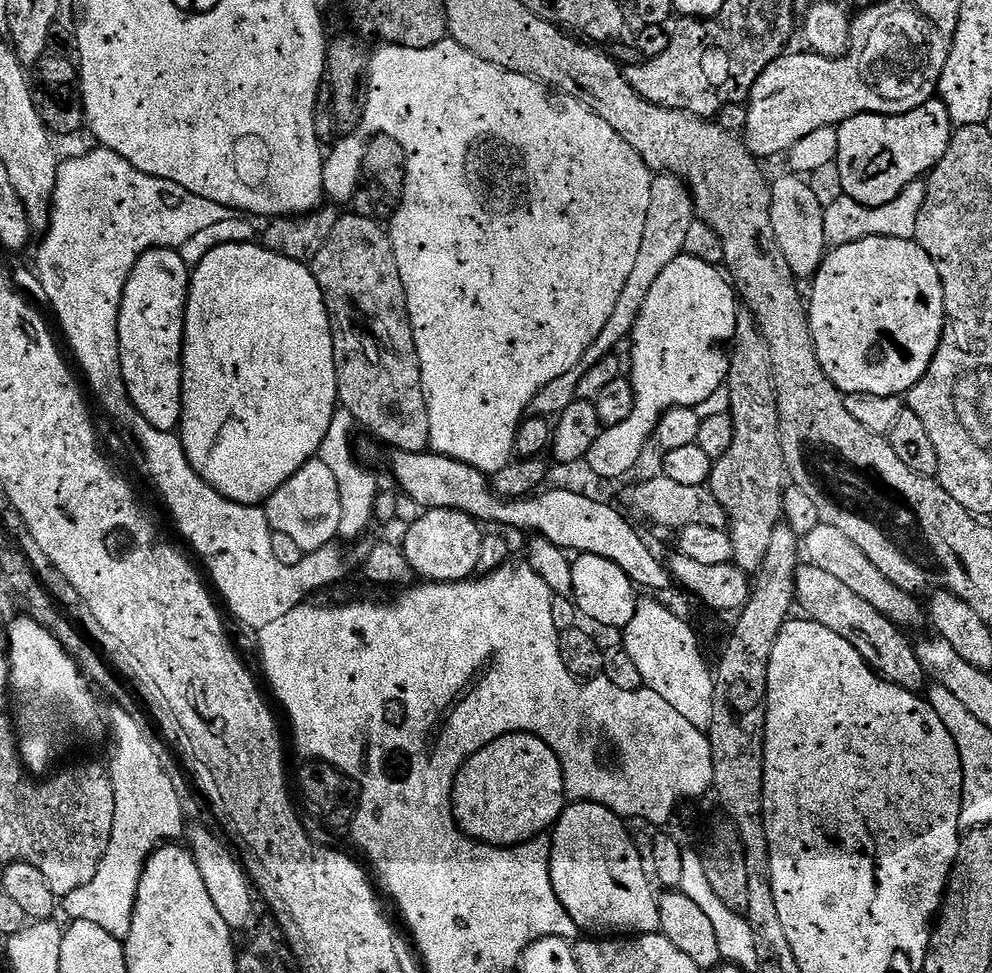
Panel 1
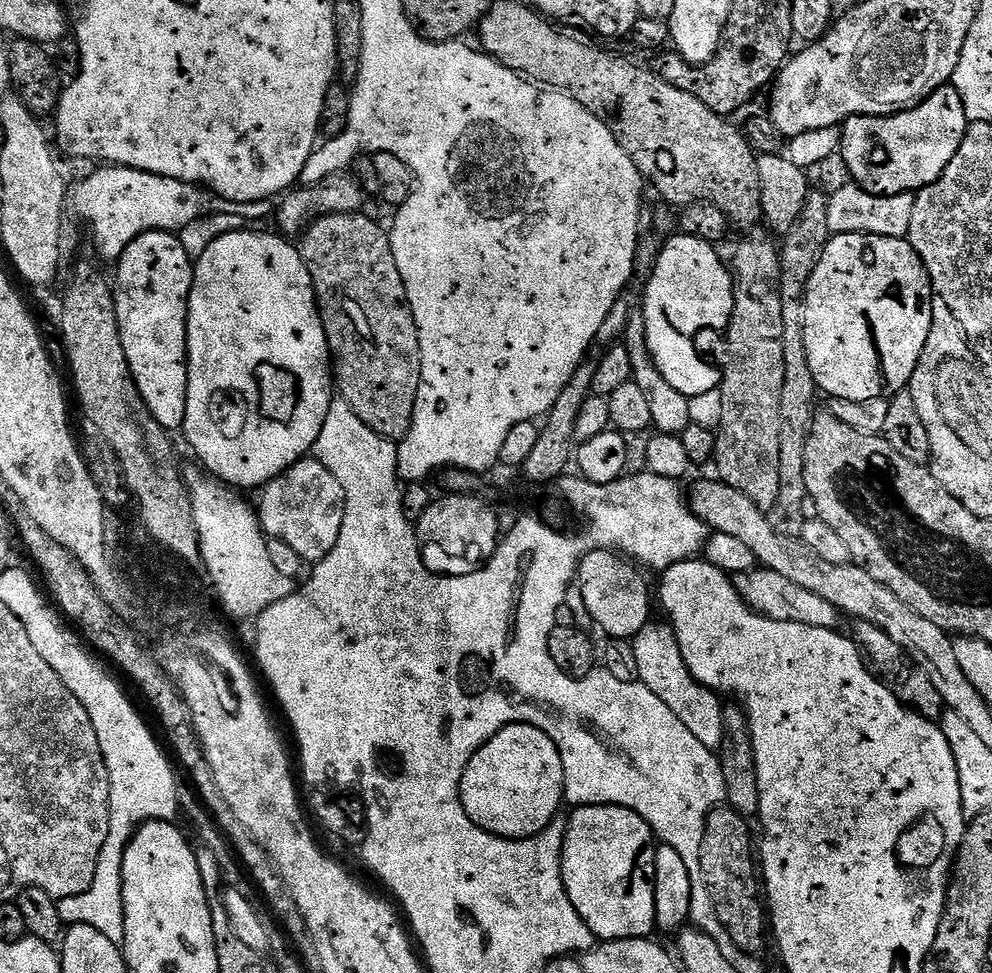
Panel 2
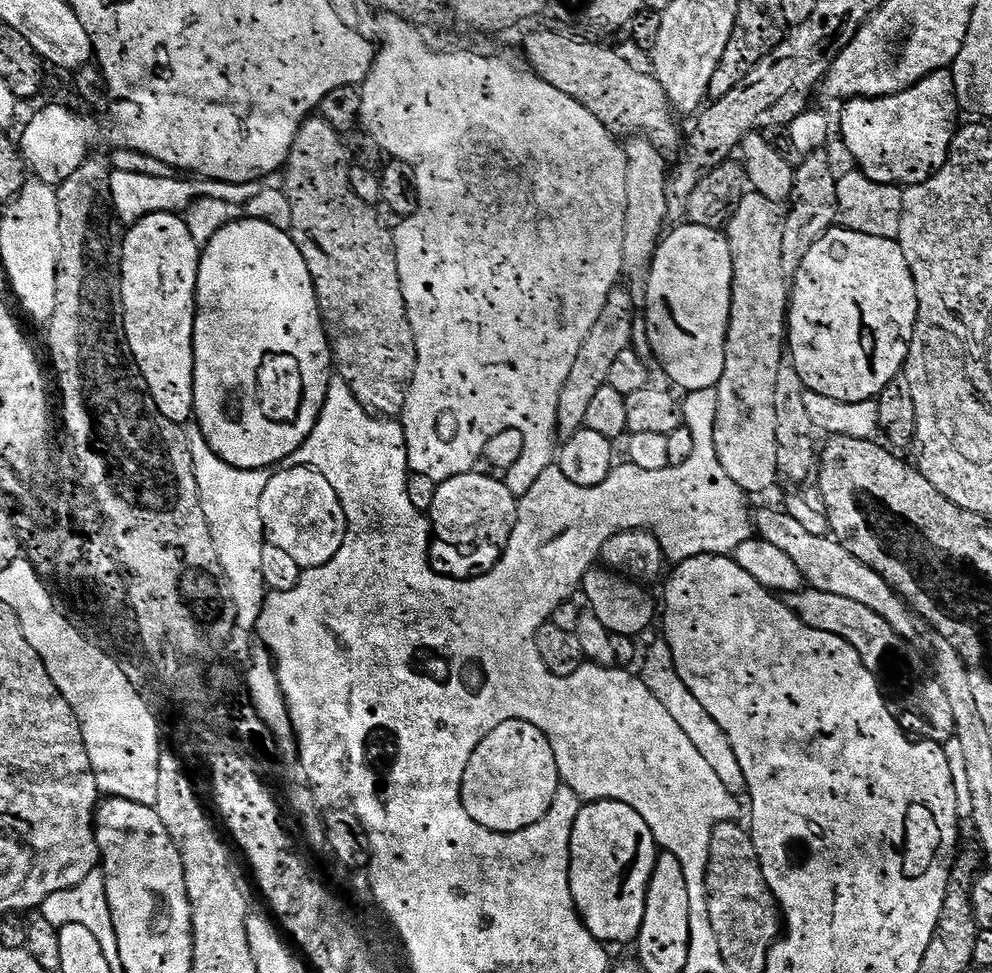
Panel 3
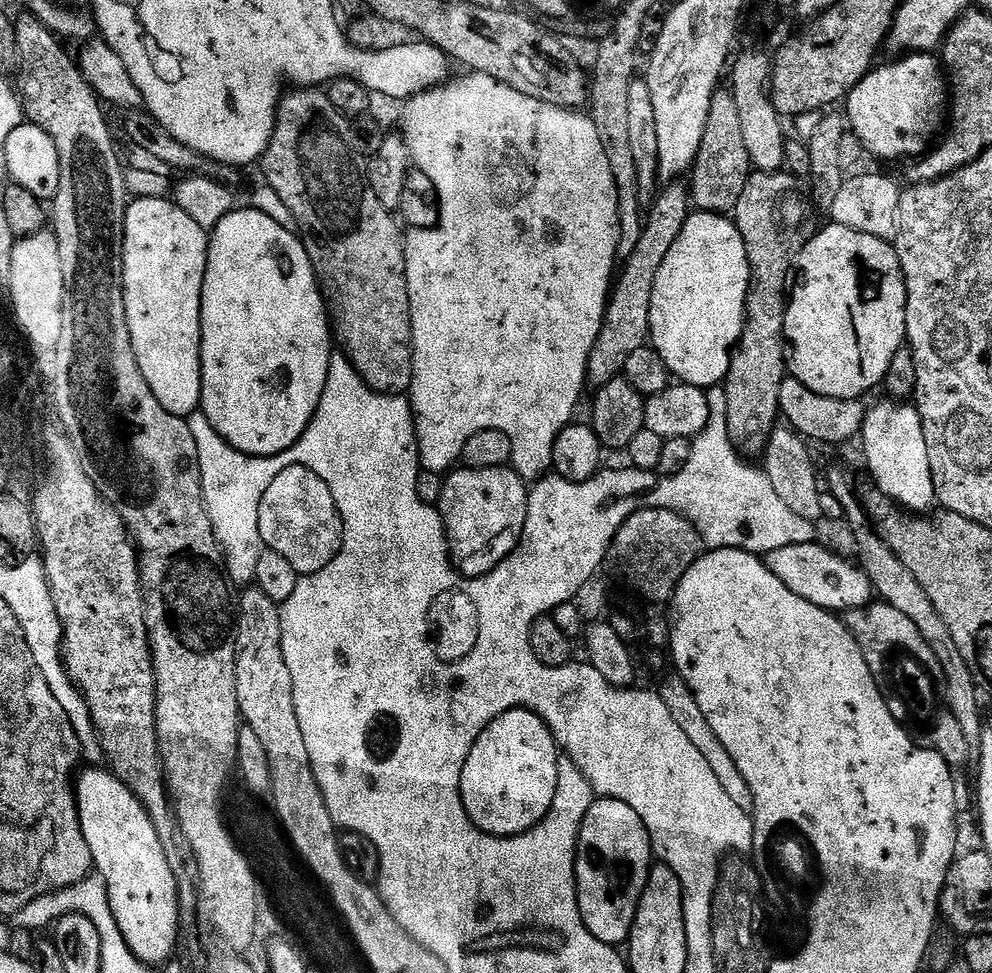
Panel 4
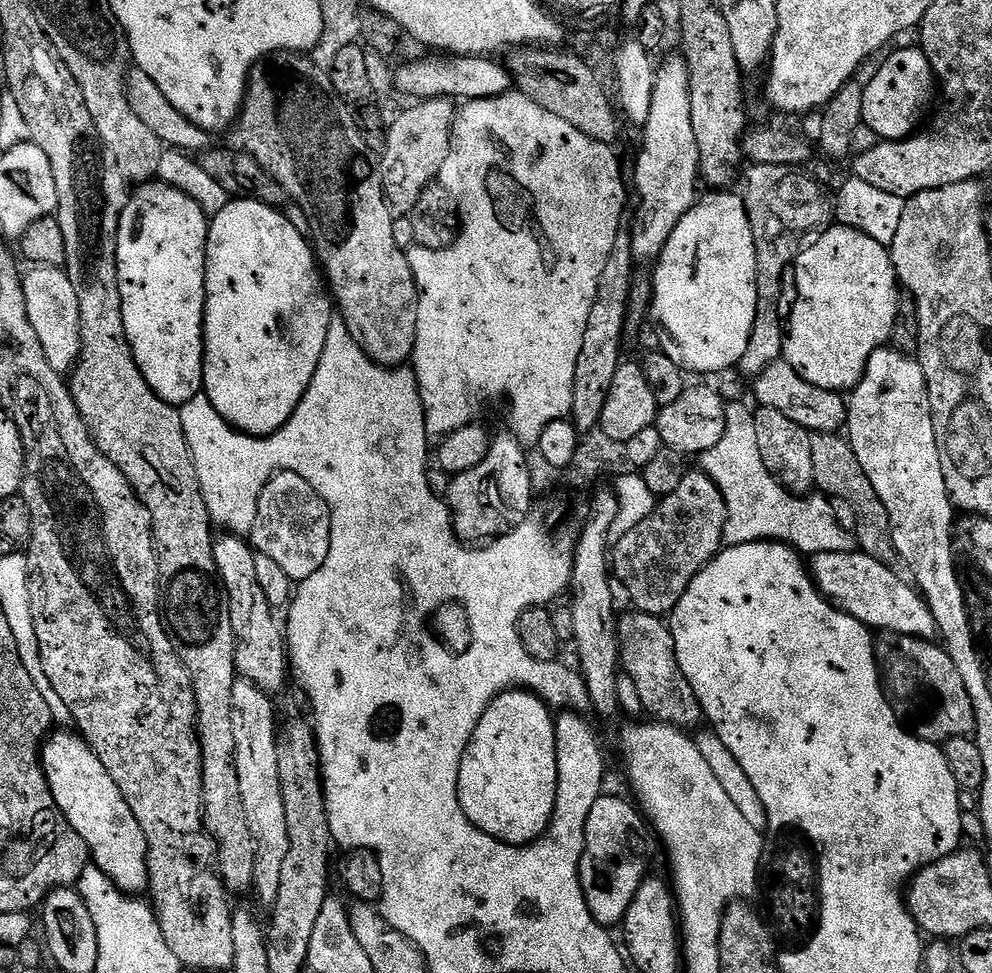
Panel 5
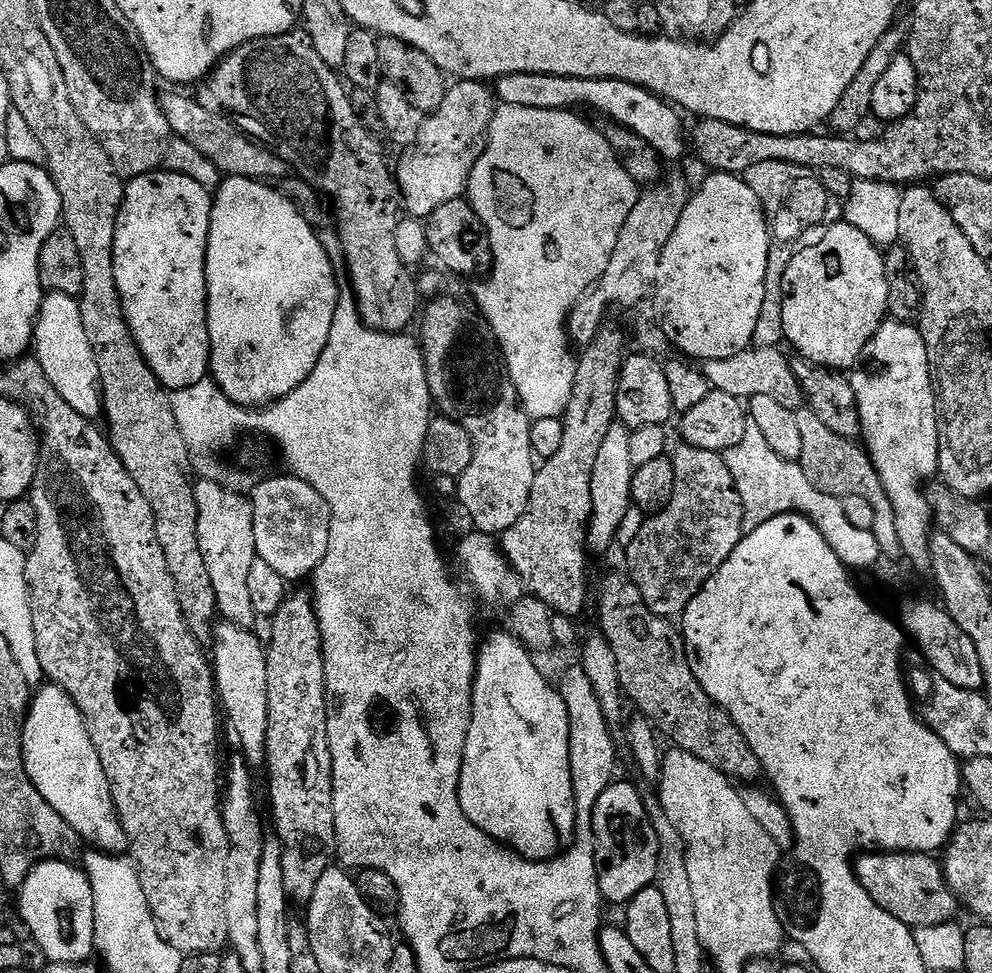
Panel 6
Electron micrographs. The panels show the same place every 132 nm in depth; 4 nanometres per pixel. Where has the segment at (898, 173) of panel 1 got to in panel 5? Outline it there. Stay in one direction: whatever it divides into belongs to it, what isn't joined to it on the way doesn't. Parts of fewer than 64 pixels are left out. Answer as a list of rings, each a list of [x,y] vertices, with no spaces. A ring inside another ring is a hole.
[[[919,47],[900,48],[897,52],[891,52],[883,57],[885,60],[881,62],[880,69],[864,84],[863,123],[870,126],[880,140],[906,140],[921,127],[920,119],[928,103],[931,100],[933,103],[934,77],[926,54]]]

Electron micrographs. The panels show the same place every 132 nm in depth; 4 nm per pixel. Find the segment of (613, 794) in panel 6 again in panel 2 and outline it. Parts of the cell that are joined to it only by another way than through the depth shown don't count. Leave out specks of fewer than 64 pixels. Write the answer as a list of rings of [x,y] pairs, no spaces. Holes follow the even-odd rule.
[[[587,804],[573,813],[566,820],[562,882],[574,910],[597,941],[651,937],[657,931],[654,854],[658,847],[652,827],[634,810],[617,804]]]

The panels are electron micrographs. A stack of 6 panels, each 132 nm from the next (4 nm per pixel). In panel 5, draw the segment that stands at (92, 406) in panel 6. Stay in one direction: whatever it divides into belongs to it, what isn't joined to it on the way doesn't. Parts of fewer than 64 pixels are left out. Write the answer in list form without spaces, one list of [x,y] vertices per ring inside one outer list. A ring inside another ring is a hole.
[[[32,266],[23,273],[22,283],[26,294],[26,314],[30,318],[30,326],[34,326],[38,333],[38,342],[42,342],[46,362],[50,362],[58,373],[71,373],[80,360],[80,311],[78,294],[67,271],[63,267]]]

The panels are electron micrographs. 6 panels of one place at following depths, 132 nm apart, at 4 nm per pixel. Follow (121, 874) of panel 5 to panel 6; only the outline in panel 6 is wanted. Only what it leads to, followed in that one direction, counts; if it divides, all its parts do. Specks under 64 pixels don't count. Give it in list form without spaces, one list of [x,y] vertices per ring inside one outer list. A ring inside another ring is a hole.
[[[51,682],[45,683],[33,695],[29,705],[28,714],[24,718],[24,733],[22,734],[22,746],[24,747],[24,765],[30,782],[66,818],[66,822],[80,836],[81,841],[90,843],[101,852],[124,854],[129,851],[128,836],[124,832],[122,822],[116,813],[114,798],[110,790],[110,782],[106,778],[106,770],[102,770],[102,762],[98,758],[98,750],[88,733],[86,722],[70,694],[62,690],[60,685]]]

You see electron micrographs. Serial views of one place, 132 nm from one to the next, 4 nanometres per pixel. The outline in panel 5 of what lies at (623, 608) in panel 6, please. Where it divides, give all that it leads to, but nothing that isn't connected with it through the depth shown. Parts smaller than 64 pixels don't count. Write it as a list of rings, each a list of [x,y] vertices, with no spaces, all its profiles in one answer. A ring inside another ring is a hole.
[[[631,610],[619,617],[616,629],[620,635],[622,672],[635,683],[645,713],[661,724],[681,730],[695,729],[695,724],[702,720],[700,703],[678,666],[671,627],[659,616]]]

